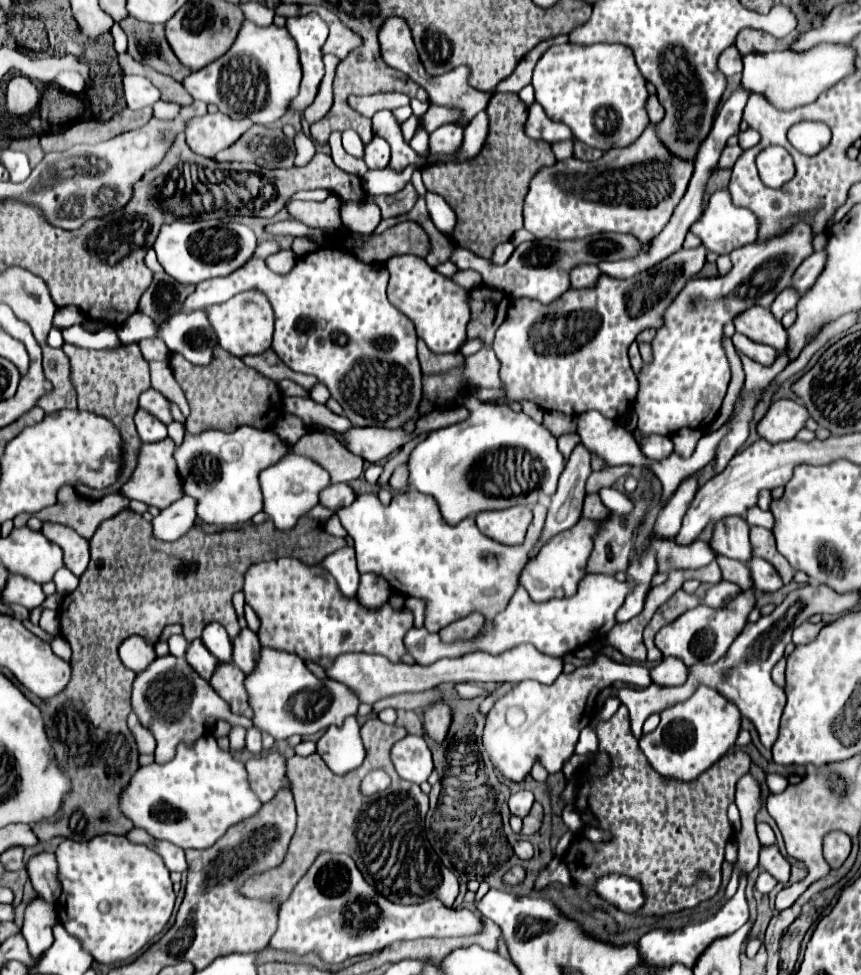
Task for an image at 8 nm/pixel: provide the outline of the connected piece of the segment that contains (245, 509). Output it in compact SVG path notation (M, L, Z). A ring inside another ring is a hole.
M240 426L236 432L230 432L230 434L220 432L220 430L206 430L202 434L194 436L194 434L186 432L186 438L178 446L174 458L178 464L178 472L184 480L184 492L198 500L196 510L198 510L200 522L234 526L234 524L244 524L244 522L252 520L252 516L262 510L264 500L262 500L262 492L260 492L258 474L288 454L290 454L290 444L284 444L284 440L280 440L280 436L276 436L272 430L258 430L254 426Z

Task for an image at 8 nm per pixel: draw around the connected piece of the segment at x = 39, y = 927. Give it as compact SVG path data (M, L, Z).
M40 896L32 898L24 912L22 934L28 942L28 950L32 956L40 956L52 944L52 924L56 924L54 904L42 900Z

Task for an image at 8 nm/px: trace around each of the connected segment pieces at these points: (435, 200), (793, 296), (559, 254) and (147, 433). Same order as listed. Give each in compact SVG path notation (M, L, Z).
M426 192L426 206L428 206L428 212L430 212L436 228L440 228L440 232L444 232L446 236L452 238L456 216L454 216L452 208L444 202L444 198L436 196L434 192Z
M786 288L784 292L780 292L780 296L776 296L776 300L774 300L772 306L770 306L770 312L774 314L776 320L782 320L782 316L784 316L788 310L796 308L798 300L800 300L800 294L794 292L794 288Z
M594 234L582 240L566 240L566 242L558 242L558 240L532 240L532 242L522 242L516 246L516 250L512 252L512 256L508 258L506 264L502 266L492 266L487 259L472 254L470 250L464 248L456 248L456 252L452 254L452 262L460 268L460 270L476 270L484 278L484 284L488 284L490 288L496 288L512 298L532 298L532 300L540 300L544 304L556 300L558 296L562 296L568 288L570 288L570 270L578 264L598 264L602 260L628 260L628 258L636 258L640 252L644 252L644 248L648 248L648 244L640 244L640 240L634 240L634 236L624 236L624 234Z
M138 408L136 428L138 428L142 442L158 442L166 438L166 426L156 416L146 412L144 408Z

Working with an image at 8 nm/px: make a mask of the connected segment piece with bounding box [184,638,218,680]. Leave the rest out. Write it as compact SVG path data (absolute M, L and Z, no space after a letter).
M196 638L196 640L192 640L192 642L188 644L188 650L186 650L186 656L184 656L184 658L186 658L188 664L190 664L192 668L196 668L196 672L200 672L200 676L204 676L206 680L210 680L210 676L214 674L216 664L218 664L218 660L204 648L204 644L202 644L200 638Z

